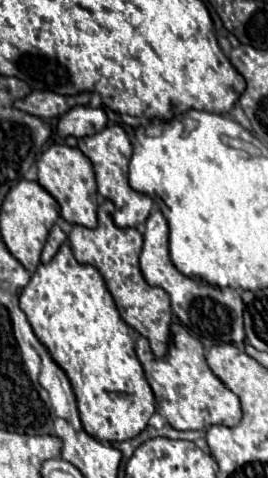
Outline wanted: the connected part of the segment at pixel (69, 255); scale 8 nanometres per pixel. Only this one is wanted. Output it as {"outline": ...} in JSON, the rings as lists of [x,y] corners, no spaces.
{"outline":[[[63,243],[49,263],[37,267],[19,295],[19,305],[39,341],[67,373],[77,397],[77,409],[85,431],[97,441],[109,443],[121,443],[139,435],[147,427],[149,417],[155,413],[155,397],[135,355],[135,329],[121,319],[101,273],[93,265],[77,265],[71,247]]]}

